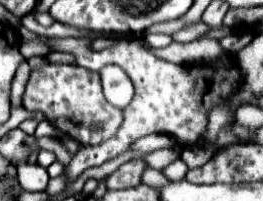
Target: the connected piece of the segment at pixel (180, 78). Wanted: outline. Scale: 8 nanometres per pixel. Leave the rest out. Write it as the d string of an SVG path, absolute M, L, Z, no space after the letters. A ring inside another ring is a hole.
M20 26L18 34L22 40L40 40L54 52L68 52L76 58L76 64L88 70L100 70L106 64L118 64L134 84L134 98L124 108L124 122L114 138L100 148L80 148L78 154L72 158L68 166L68 182L78 178L86 168L100 166L126 150L132 144L148 134L168 134L178 140L182 148L194 146L198 140L204 138L208 126L208 112L224 102L230 102L236 94L238 86L242 84L242 72L234 68L216 68L210 64L204 66L178 66L166 60L156 58L134 40L122 40L120 44L106 48L106 50L92 50L92 38L46 38L30 32L28 28Z

